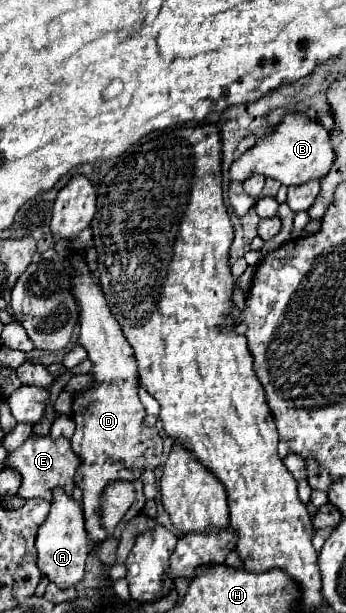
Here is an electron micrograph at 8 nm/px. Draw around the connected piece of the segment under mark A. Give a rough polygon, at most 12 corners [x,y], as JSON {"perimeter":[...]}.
{"perimeter":[[56,491],[36,535],[38,567],[60,589],[84,579],[82,507]]}

